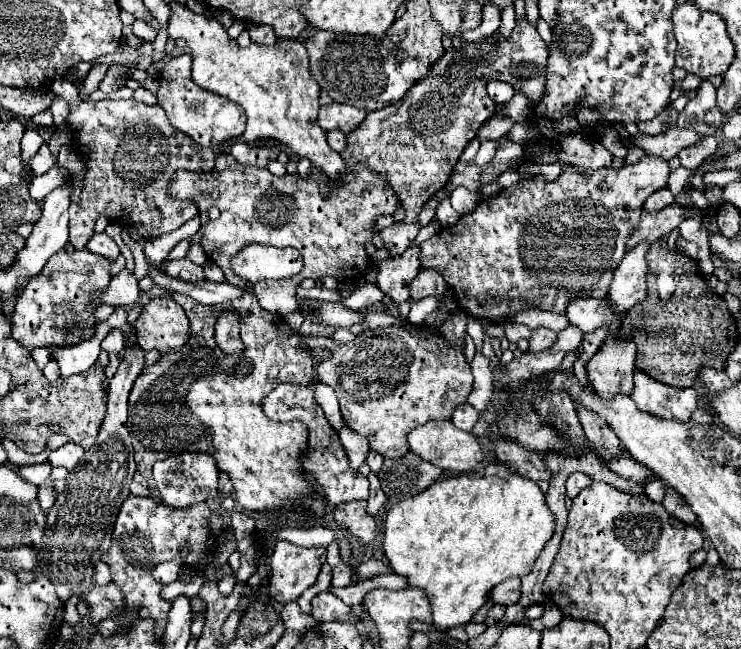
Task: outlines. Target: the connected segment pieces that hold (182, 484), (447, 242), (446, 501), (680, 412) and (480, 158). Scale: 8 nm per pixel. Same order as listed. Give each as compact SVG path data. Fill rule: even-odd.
M183 452L165 460L159 460L153 464L153 478L159 500L175 510L187 510L193 504L213 500L217 496L217 478L219 470L215 466L213 456L203 452Z
M643 156L637 164L629 164L619 170L601 168L577 172L573 168L567 168L555 182L545 182L541 176L521 180L515 186L497 192L493 198L483 200L475 212L461 216L457 224L441 228L435 236L419 244L421 268L441 272L447 288L457 298L459 308L479 320L499 324L515 318L517 312L527 308L563 314L567 304L575 298L605 298L613 268L617 268L621 262L625 254L625 242L639 222L643 202L647 196L667 186L669 174L669 162L657 160L653 156Z
M489 462L481 472L469 476L437 480L425 492L395 504L385 518L383 554L391 570L407 580L409 588L421 588L431 602L433 624L423 626L411 622L413 632L429 632L431 628L447 630L467 624L471 616L489 600L489 592L509 576L525 576L541 554L545 542L553 536L553 514L545 504L545 494L533 480L513 474L501 462Z
M635 370L635 390L631 398L643 412L679 422L687 422L699 402L699 396L693 388L669 388L649 378L641 370Z
M485 140L481 142L481 146L478 150L477 155L473 159L474 163L480 167L488 164L493 159L497 150L497 141Z

